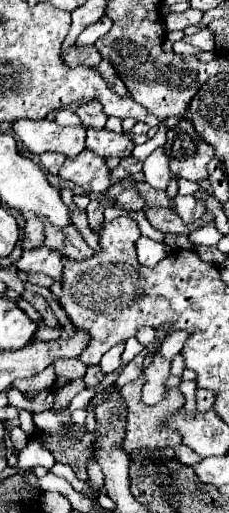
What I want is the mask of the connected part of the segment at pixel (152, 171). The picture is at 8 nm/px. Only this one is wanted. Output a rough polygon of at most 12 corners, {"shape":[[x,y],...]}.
{"shape":[[164,148],[143,162],[145,182],[166,190],[173,177]]}

